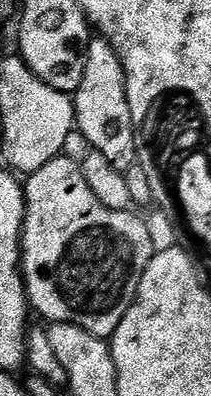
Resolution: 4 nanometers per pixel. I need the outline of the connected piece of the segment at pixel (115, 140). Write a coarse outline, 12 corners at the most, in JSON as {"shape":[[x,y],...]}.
{"shape":[[109,40],[89,42],[75,130],[114,169],[138,163],[128,78]]}

